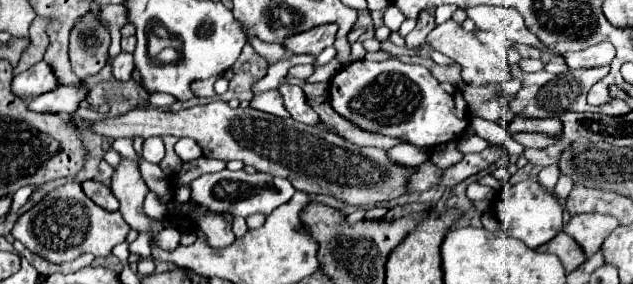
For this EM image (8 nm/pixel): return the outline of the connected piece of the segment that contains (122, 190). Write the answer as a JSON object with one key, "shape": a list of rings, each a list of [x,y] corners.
{"shape":[[[121,158],[121,162],[115,166],[115,172],[111,176],[111,190],[121,204],[119,212],[123,214],[125,222],[131,228],[137,228],[139,232],[153,228],[153,236],[159,230],[163,230],[161,222],[151,222],[143,214],[143,200],[145,200],[145,194],[147,194],[147,186],[141,178],[139,166],[133,160]]]}

